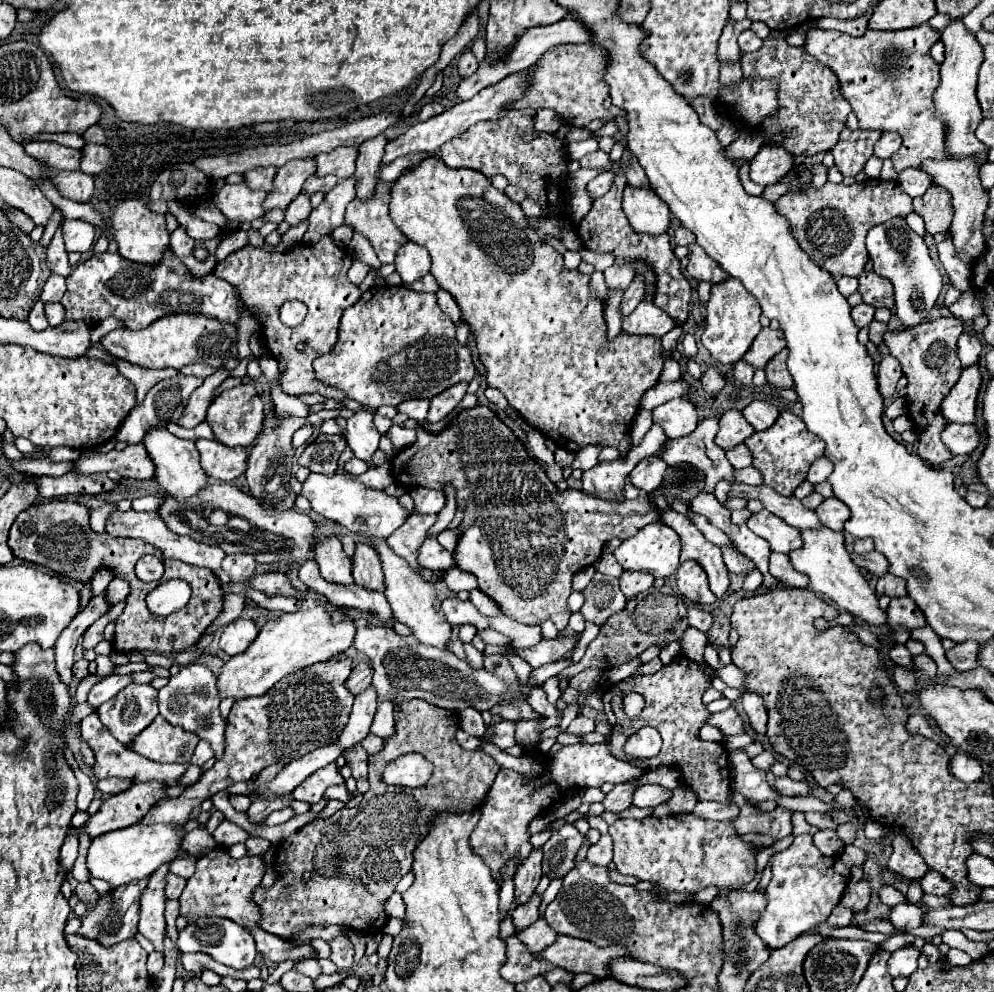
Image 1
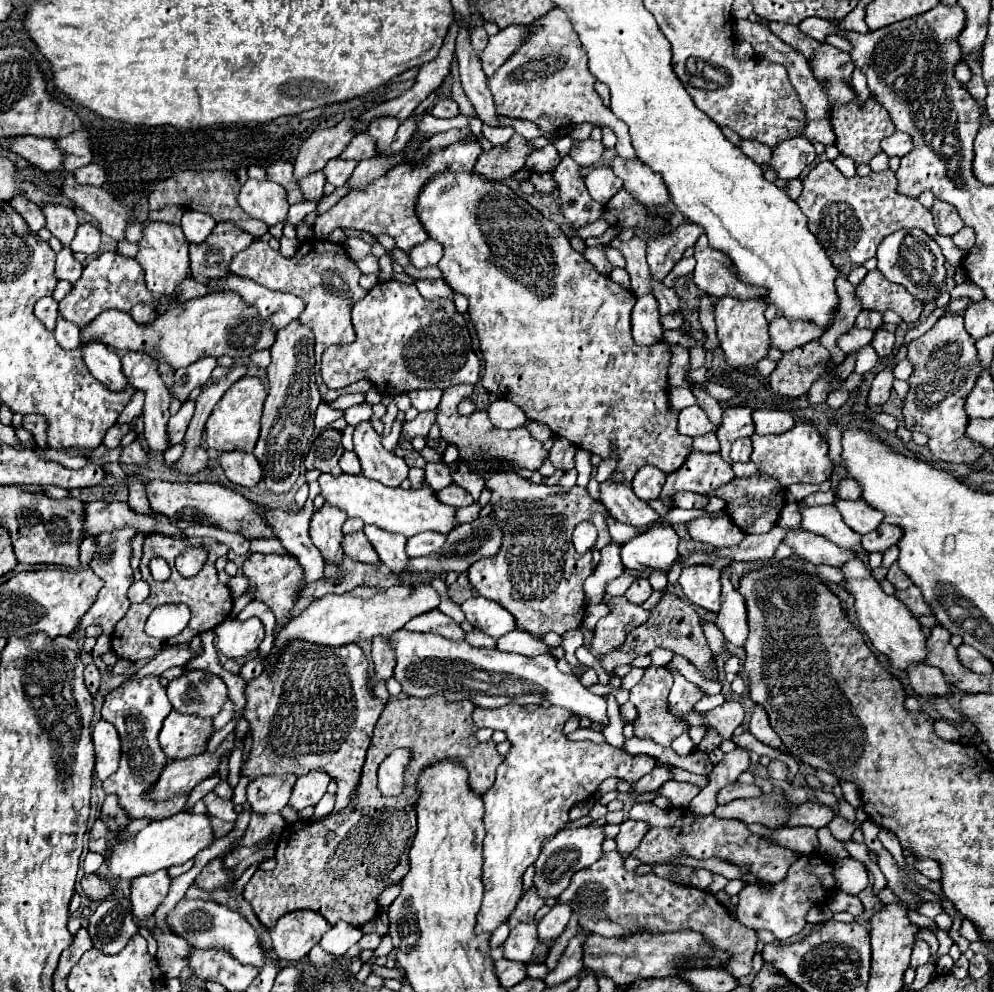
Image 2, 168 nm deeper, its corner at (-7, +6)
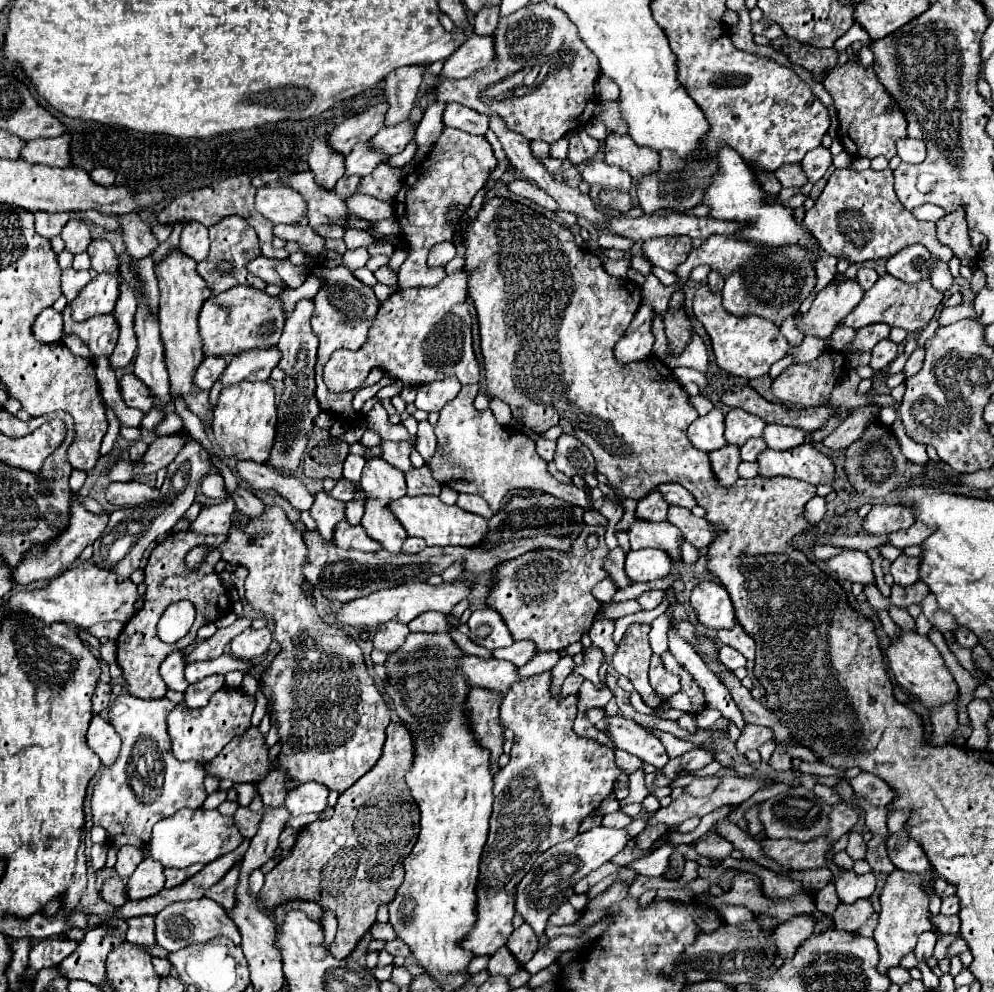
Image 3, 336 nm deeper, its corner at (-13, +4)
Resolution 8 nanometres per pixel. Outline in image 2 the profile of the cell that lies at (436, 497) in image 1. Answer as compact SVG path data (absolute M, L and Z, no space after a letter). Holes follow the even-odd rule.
M450 484L438 492L434 492L436 498L448 506L454 506L454 508L460 508L460 506L470 506L474 502L474 498L464 490L460 488L458 484Z

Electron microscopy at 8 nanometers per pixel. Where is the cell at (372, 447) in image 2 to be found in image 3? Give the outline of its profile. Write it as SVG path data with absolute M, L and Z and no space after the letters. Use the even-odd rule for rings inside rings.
M374 458L370 462L366 462L366 468L362 472L362 480L360 480L360 490L364 490L366 494L366 510L362 516L362 526L364 530L382 544L382 548L390 550L390 552L400 552L402 550L402 542L406 540L406 530L402 528L402 524L398 522L398 518L390 512L390 504L398 498L402 498L406 494L406 480L404 480L404 472L392 468L388 462L384 462L382 458Z

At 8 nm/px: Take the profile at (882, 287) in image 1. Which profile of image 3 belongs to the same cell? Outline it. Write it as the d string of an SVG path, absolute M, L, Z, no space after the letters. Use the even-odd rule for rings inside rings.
M884 274L878 278L878 282L864 292L864 298L860 304L838 324L838 326L852 326L854 330L864 328L868 324L888 324L888 326L898 326L904 328L906 332L920 332L936 314L938 304L942 304L944 292L936 290L930 280L920 280L916 284L906 284L890 274Z

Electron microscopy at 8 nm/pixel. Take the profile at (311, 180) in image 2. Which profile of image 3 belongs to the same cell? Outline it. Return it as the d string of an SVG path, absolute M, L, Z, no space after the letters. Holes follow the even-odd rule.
M326 136L314 140L308 154L308 164L316 182L326 190L334 190L336 180L344 176L344 156L338 156L338 152L334 152L330 144L326 144Z

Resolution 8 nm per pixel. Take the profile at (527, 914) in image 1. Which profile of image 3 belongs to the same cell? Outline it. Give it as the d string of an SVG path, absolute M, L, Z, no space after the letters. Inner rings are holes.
M502 946L486 966L488 974L500 974L500 976L512 976L518 970L520 970L518 962L514 960L514 956L510 956L510 950L506 946Z

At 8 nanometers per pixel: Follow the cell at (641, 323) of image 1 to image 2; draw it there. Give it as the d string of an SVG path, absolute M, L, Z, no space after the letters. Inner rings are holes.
M652 294L640 296L632 310L632 336L640 346L650 346L662 340L664 328L660 326L658 302Z

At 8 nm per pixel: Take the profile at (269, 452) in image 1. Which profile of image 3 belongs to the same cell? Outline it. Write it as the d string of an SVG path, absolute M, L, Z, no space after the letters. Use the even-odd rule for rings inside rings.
M300 300L294 308L294 312L286 314L286 326L282 330L278 348L282 350L282 360L280 368L286 372L284 380L284 396L278 406L278 436L270 454L268 464L274 466L280 472L294 472L300 464L300 458L306 450L308 436L312 434L314 428L314 418L320 412L320 406L314 396L314 364L316 364L316 350L318 350L318 338L314 336L310 328L310 318L314 312L314 302L312 300Z

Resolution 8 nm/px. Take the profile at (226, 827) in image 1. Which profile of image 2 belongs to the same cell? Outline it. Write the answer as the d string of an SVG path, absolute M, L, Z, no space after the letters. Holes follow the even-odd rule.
M208 792L202 802L206 804L208 808L208 814L220 818L220 820L226 820L226 822L236 822L238 820L238 812L234 812L234 804L230 800L222 800L218 798L214 792Z

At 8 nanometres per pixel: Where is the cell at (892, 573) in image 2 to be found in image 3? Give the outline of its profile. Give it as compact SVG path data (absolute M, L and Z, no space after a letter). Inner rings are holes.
M906 554L898 556L890 566L890 574L894 576L894 582L900 586L914 584L918 580L918 570L920 570L920 560Z

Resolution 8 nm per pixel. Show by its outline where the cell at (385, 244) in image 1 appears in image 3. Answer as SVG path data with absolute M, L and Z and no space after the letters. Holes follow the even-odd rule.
M444 126L434 148L428 158L404 178L402 188L396 198L406 198L406 202L394 202L394 216L402 226L402 236L410 246L410 254L406 264L402 264L398 272L398 288L414 288L414 286L436 286L446 276L444 268L430 268L426 264L428 252L434 244L442 240L452 240L454 224L458 216L448 220L448 212L454 208L458 214L464 212L476 192L484 186L490 172L496 168L498 160L492 152L492 146L484 136L472 136L458 128Z

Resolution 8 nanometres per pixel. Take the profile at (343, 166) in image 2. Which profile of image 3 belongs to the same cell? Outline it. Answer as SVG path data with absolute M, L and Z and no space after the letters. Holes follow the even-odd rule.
M362 142L346 156L346 174L368 176L382 162L386 162L386 156L382 156L382 152L374 152L370 142Z

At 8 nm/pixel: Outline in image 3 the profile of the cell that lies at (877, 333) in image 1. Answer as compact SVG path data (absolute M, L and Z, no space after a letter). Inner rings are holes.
M882 340L882 342L878 342L878 344L872 348L870 366L872 366L876 372L880 372L880 370L884 370L896 356L898 356L898 346L896 346L892 340Z

